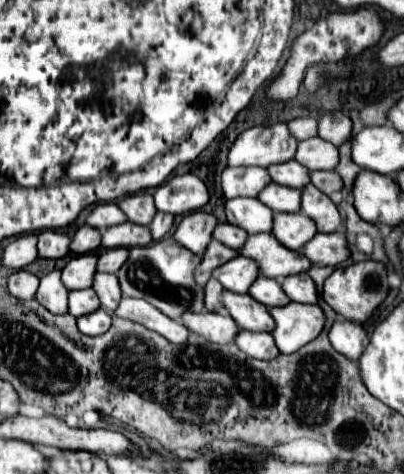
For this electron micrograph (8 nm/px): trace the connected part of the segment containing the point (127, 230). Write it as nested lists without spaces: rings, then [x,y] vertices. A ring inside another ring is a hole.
[[[122,222],[102,230],[102,246],[104,248],[132,248],[132,246],[146,246],[150,244],[150,232],[146,226],[138,226],[132,222]]]

